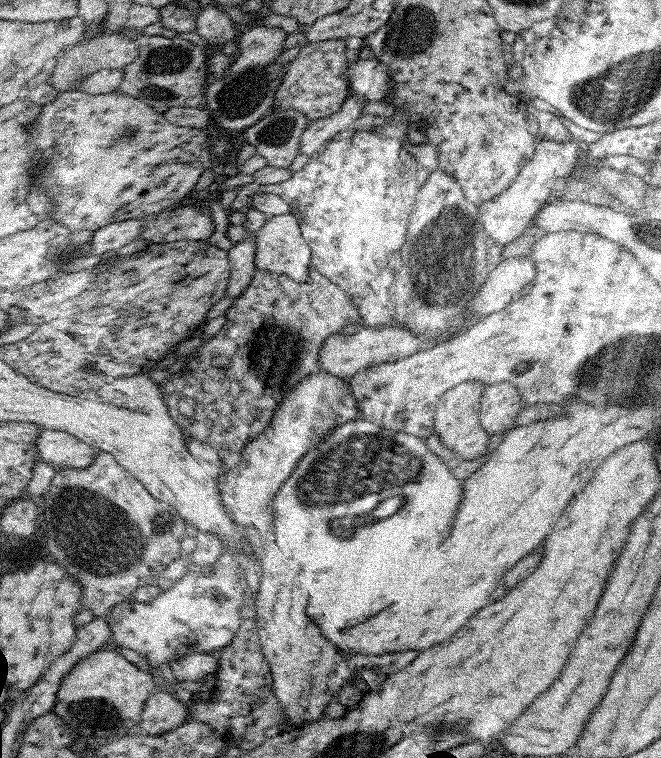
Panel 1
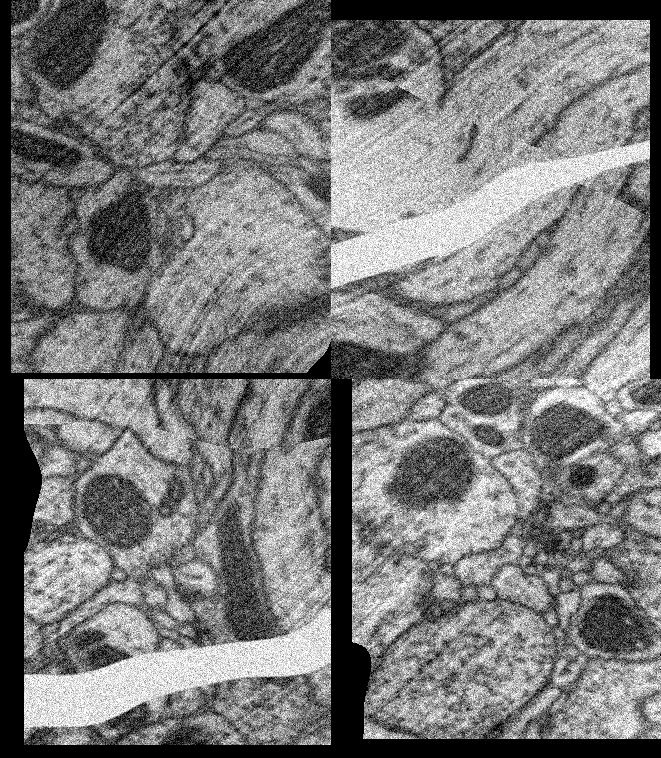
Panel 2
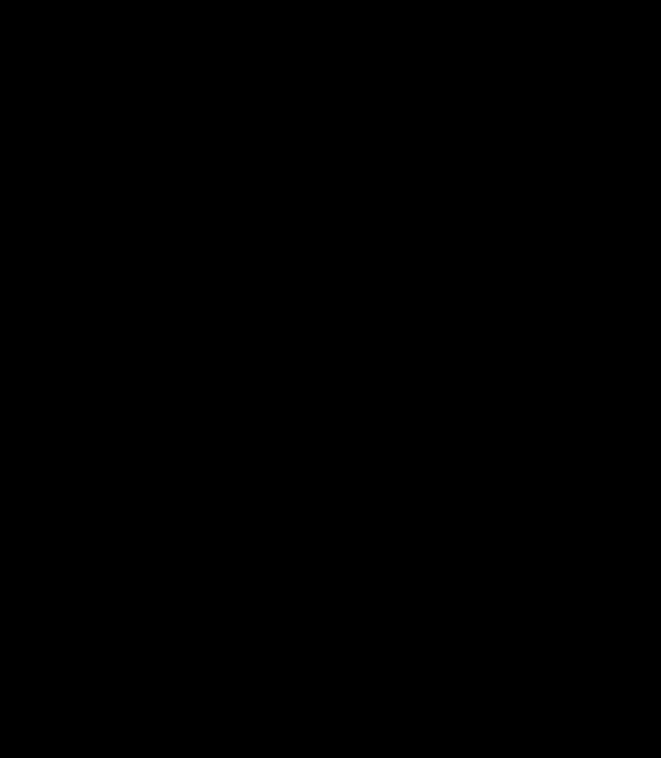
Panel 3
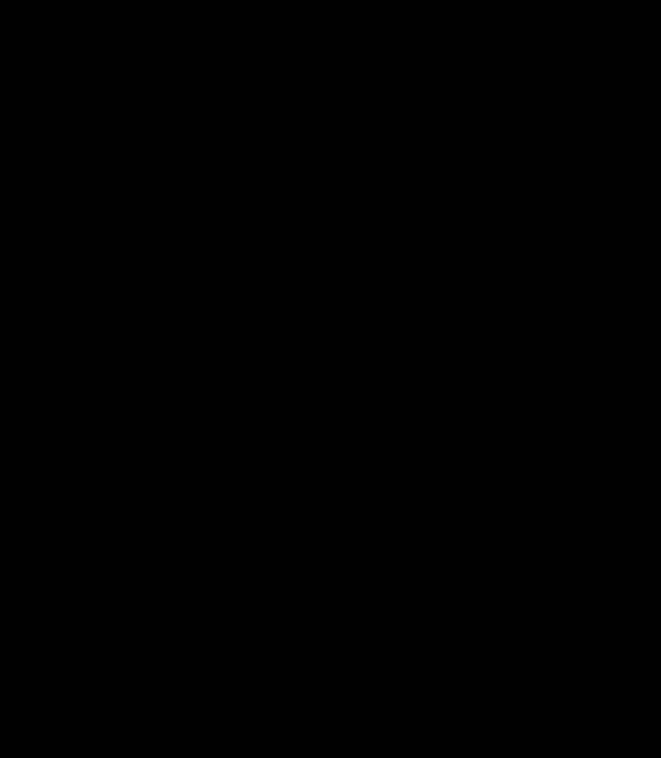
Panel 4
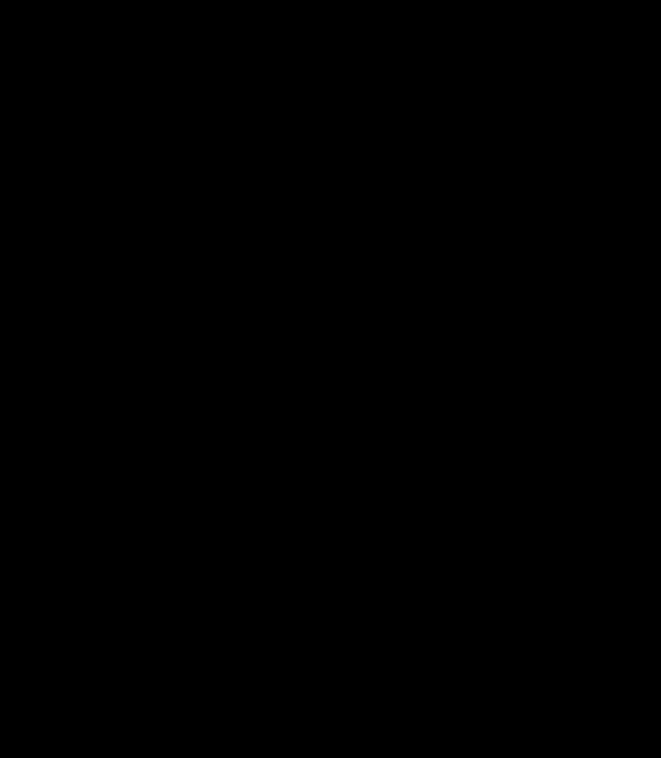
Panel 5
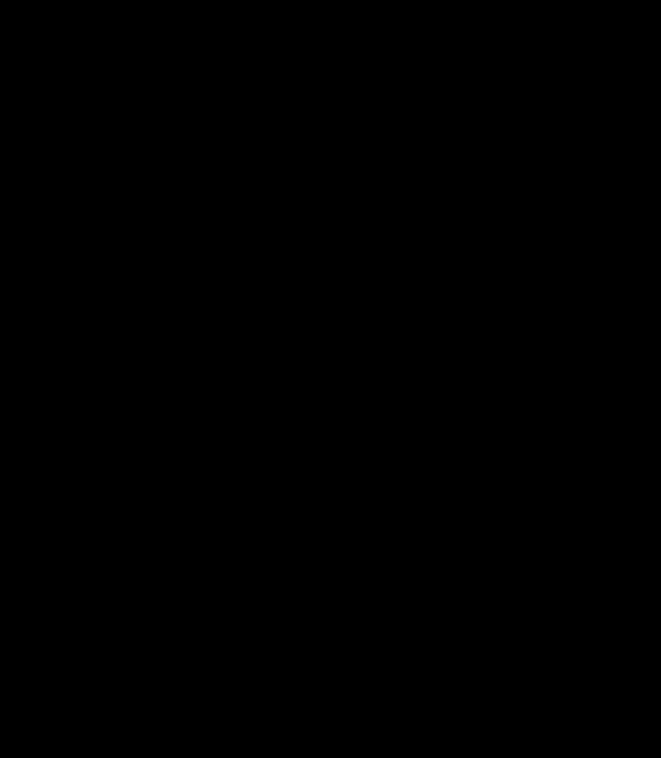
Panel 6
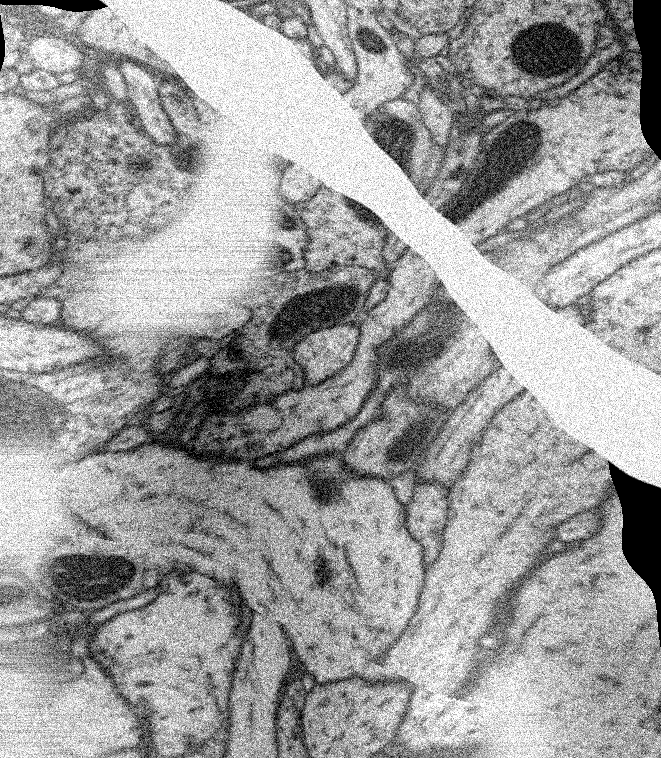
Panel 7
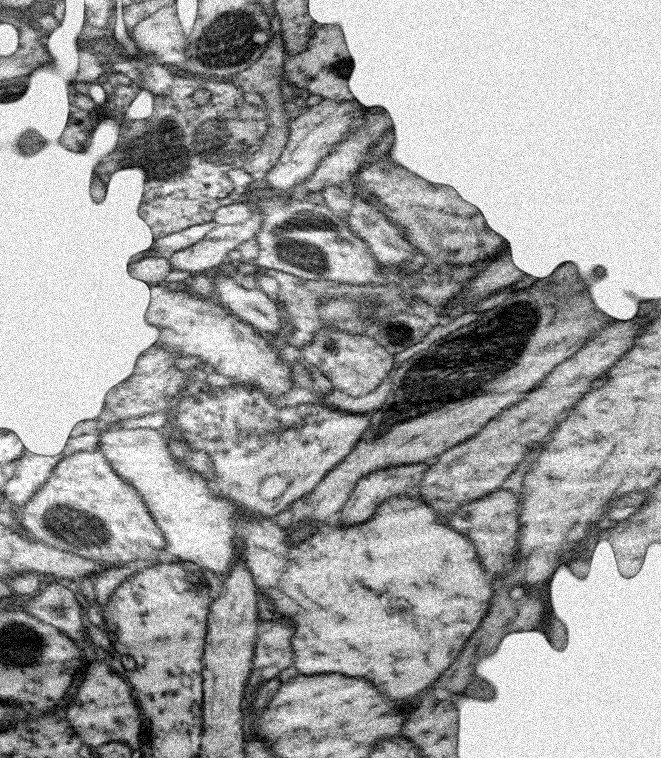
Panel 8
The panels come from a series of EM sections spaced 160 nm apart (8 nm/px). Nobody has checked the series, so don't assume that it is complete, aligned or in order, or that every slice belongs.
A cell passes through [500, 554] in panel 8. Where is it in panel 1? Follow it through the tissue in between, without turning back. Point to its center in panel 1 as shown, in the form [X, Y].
[458, 415]

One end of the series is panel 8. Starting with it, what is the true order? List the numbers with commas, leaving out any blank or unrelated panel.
8, 7, 1, 2

